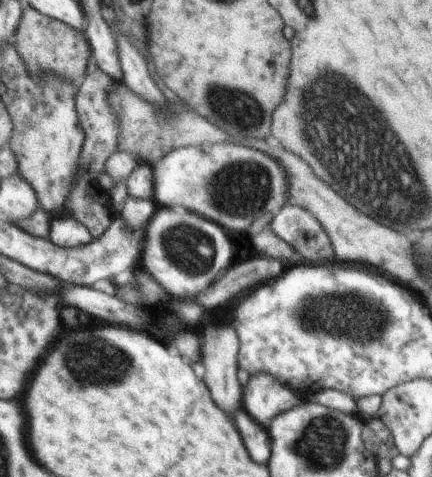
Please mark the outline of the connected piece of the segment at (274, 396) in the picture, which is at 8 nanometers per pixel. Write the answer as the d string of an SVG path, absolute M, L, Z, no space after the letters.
M260 372L249 377L243 387L242 401L242 407L268 429L275 415L300 404L302 399L272 374Z

